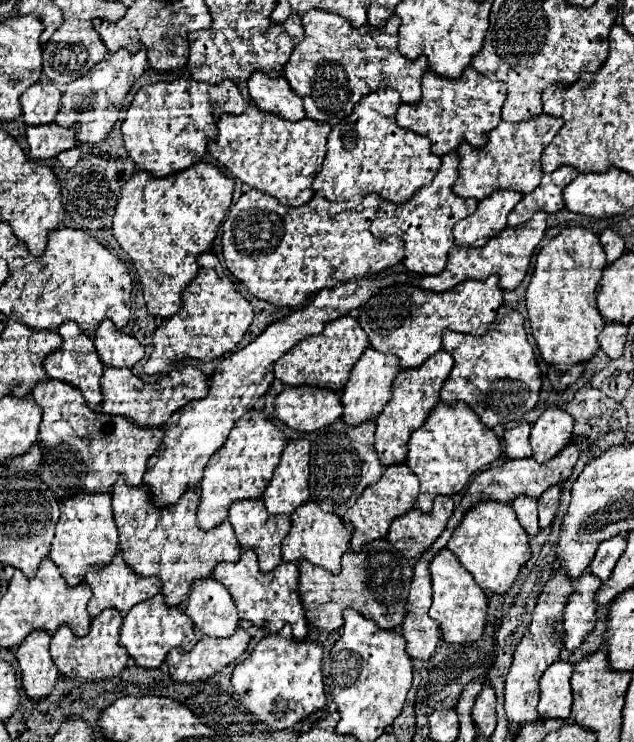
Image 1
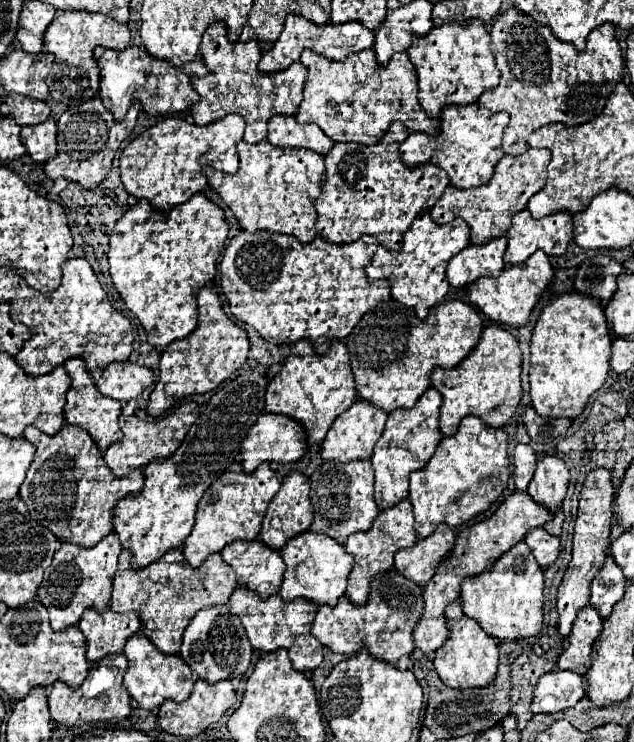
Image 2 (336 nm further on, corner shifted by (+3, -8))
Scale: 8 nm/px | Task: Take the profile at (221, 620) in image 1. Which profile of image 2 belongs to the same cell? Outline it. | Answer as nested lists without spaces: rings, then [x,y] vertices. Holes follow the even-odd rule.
[[[212,606],[200,610],[184,632],[180,658],[192,668],[194,676],[216,684],[220,680],[232,680],[234,676],[244,676],[252,662],[252,646],[240,624],[240,618],[230,612],[228,606]]]

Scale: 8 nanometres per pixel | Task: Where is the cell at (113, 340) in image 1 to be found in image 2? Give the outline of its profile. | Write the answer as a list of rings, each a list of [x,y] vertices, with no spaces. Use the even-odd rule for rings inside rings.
[[[114,362],[108,364],[108,368],[100,374],[96,386],[108,398],[114,398],[118,402],[130,402],[138,398],[144,388],[154,384],[154,380],[154,372],[146,366],[138,366],[132,362]]]

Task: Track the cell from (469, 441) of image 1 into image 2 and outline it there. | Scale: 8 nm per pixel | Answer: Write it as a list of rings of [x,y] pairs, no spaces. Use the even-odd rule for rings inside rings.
[[[476,416],[464,418],[454,436],[440,440],[426,468],[410,474],[408,498],[414,508],[418,536],[428,538],[438,524],[448,524],[454,528],[470,522],[478,514],[484,514],[500,498],[508,484],[510,470],[506,432],[486,426]]]

